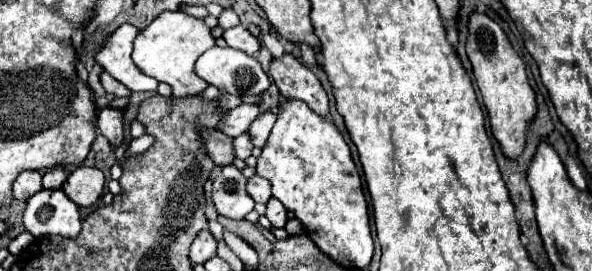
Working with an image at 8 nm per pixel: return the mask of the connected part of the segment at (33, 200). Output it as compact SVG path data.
M40 190L30 196L24 210L24 226L34 238L40 236L78 236L80 214L78 206L62 190Z

